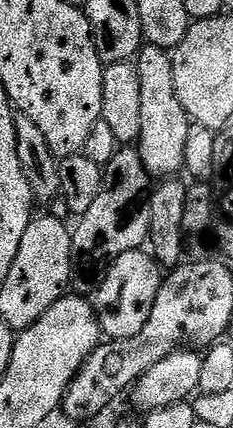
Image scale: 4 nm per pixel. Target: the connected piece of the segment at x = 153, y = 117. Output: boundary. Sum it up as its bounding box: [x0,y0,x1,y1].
[135,46,192,176]

